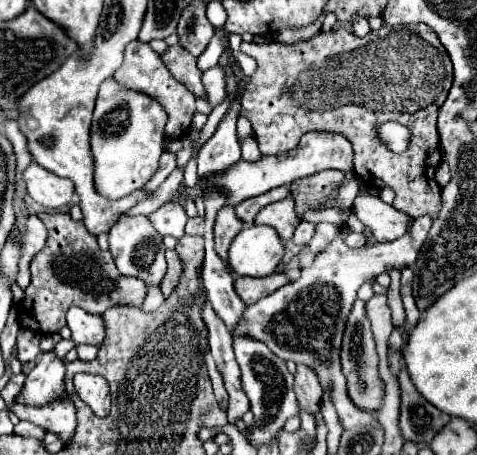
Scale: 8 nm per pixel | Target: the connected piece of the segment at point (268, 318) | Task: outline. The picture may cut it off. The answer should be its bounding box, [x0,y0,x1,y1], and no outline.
[236,215,432,429]

